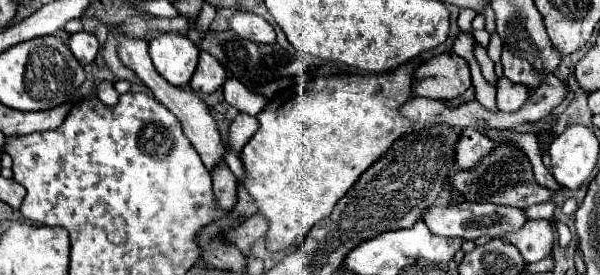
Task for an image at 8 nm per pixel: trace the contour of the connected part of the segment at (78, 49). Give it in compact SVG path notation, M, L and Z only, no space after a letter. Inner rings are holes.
M75 33L69 39L69 47L73 51L73 55L79 59L81 65L89 65L99 51L99 41L93 33Z

